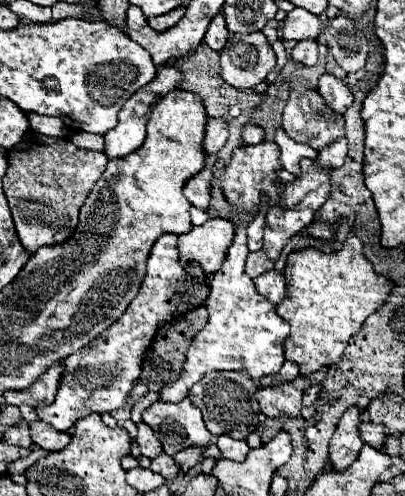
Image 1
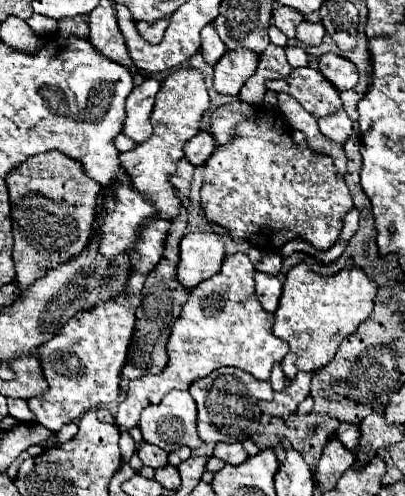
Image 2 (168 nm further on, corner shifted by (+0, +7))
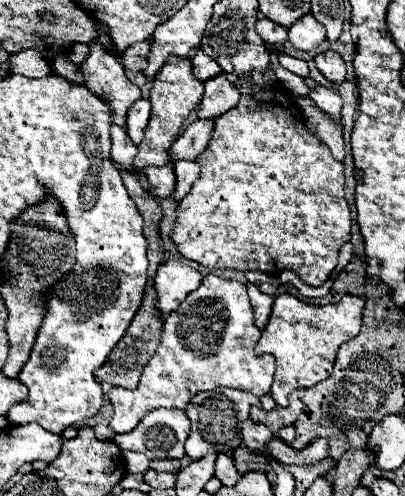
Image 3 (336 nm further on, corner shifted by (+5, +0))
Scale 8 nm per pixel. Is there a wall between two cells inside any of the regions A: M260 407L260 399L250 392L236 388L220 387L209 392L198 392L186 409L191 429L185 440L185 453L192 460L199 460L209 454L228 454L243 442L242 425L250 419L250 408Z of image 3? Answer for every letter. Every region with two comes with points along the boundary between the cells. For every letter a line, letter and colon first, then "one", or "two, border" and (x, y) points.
A: one

